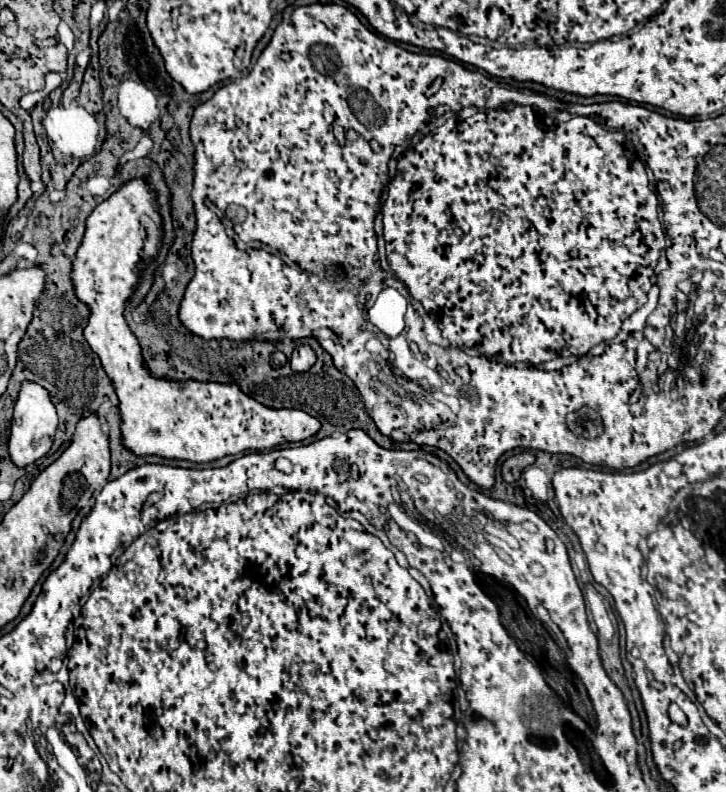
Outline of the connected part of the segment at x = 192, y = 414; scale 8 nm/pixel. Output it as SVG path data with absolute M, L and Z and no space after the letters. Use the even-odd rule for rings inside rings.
M145 176L123 182L119 190L89 214L85 236L77 248L75 264L71 266L75 294L91 312L83 336L115 384L121 440L127 444L127 450L135 456L153 454L171 460L213 462L227 454L271 450L279 444L313 436L321 428L317 418L297 408L267 408L253 396L247 396L239 384L199 380L167 384L167 380L155 380L155 376L147 372L141 346L125 320L125 306L141 282L145 268L143 244L147 240L147 230L143 226L143 216L163 230L157 192Z

